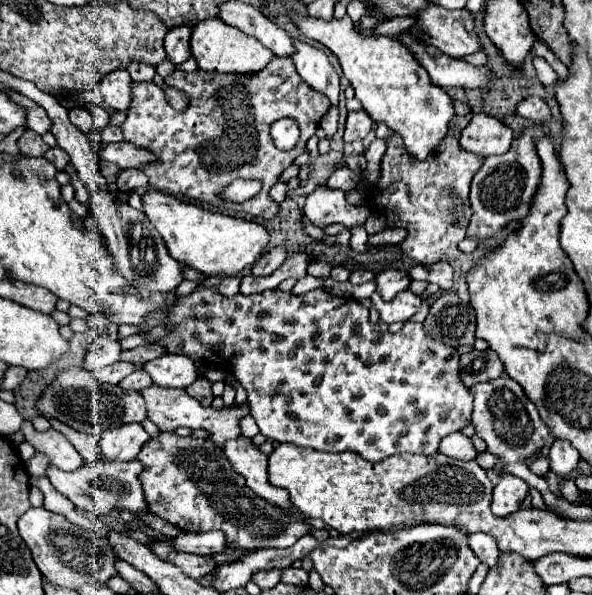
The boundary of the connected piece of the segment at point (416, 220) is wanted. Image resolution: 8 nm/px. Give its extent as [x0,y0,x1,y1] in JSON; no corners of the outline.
[364,133,482,265]

